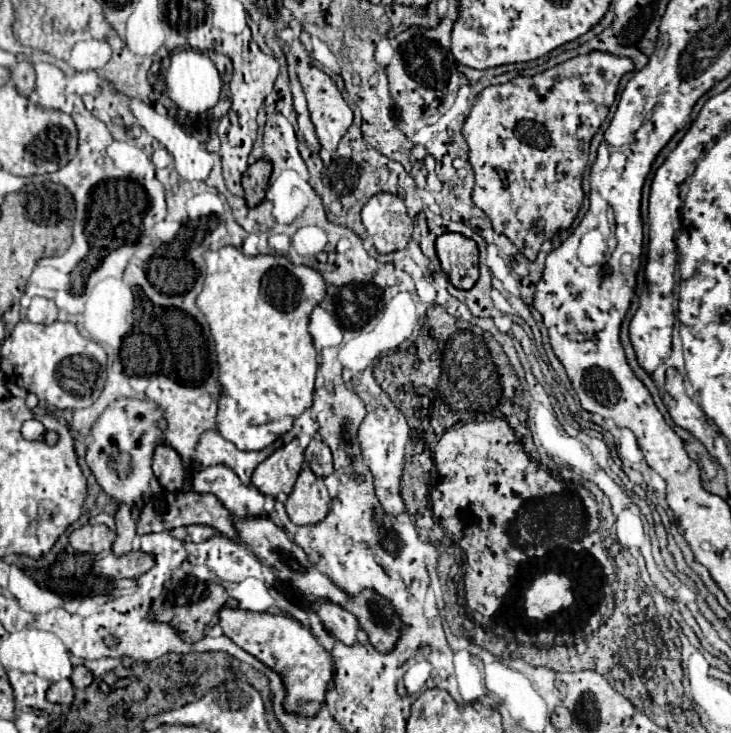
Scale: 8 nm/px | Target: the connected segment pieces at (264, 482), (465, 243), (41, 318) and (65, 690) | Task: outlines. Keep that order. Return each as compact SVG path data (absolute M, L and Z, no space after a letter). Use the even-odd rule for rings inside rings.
M299 440L281 446L255 468L251 484L265 496L275 498L277 494L289 494L305 462L303 454L305 452L299 446Z
M447 232L437 238L435 248L441 260L441 268L449 276L449 282L461 290L471 288L479 278L477 244L463 234Z
M33 298L27 308L27 320L35 324L51 324L57 320L57 306L47 298Z
M59 680L49 686L47 700L55 704L71 704L73 702L73 686L71 680Z

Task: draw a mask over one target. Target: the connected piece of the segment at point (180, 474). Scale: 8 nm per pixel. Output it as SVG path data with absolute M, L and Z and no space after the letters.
M159 444L153 454L153 474L169 492L181 492L185 486L185 468L181 456L169 446Z

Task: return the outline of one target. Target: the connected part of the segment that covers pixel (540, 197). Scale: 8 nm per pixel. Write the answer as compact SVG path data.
M593 50L541 74L517 76L505 84L487 86L477 94L463 124L463 136L469 146L469 164L475 174L473 202L487 214L493 230L505 234L527 260L535 260L545 240L573 224L583 202L581 178L587 166L589 142L607 118L609 106L615 102L621 76L633 70L631 58Z

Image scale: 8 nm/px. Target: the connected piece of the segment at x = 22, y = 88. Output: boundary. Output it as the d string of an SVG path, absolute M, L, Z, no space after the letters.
M19 62L11 72L13 72L13 84L17 92L29 96L35 88L35 70L31 68L31 62Z

